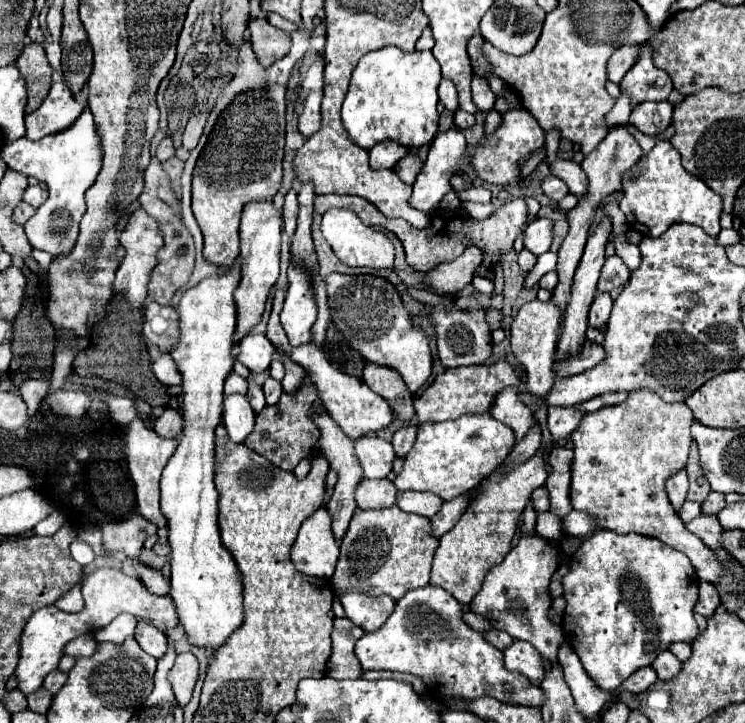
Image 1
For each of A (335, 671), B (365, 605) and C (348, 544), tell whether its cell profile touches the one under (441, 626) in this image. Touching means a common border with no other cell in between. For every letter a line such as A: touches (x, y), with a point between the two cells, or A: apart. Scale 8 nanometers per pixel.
A: touches (355, 654)
B: touches (385, 620)
C: touches (411, 590)

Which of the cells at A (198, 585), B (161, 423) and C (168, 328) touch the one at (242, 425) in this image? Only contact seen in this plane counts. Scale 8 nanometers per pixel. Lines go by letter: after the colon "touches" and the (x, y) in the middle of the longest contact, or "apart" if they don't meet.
A: touches (222, 409)
B: apart
C: apart

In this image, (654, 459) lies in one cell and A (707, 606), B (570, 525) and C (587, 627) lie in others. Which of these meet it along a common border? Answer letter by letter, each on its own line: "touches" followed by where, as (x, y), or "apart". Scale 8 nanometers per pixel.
A: touches (708, 582)
B: touches (589, 516)
C: touches (658, 540)

